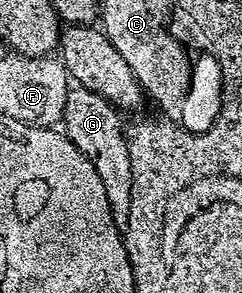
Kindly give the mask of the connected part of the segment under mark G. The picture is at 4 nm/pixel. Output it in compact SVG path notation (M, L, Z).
M81 86L71 87L70 93L68 94L68 98L64 102L64 114L62 115L62 123L61 127L64 129L66 137L72 141L74 145L76 145L84 155L92 162L92 166L96 166L96 172L100 174L100 180L104 182L104 192L108 194L108 202L110 203L110 209L114 214L115 221L122 222L125 221L126 215L130 210L130 199L132 198L132 158L128 154L128 136L124 131L124 124L122 128L122 116L123 113L119 111L119 109L115 108L113 104L109 104L104 97L100 94L93 92L92 90L88 90L87 88L83 88Z

